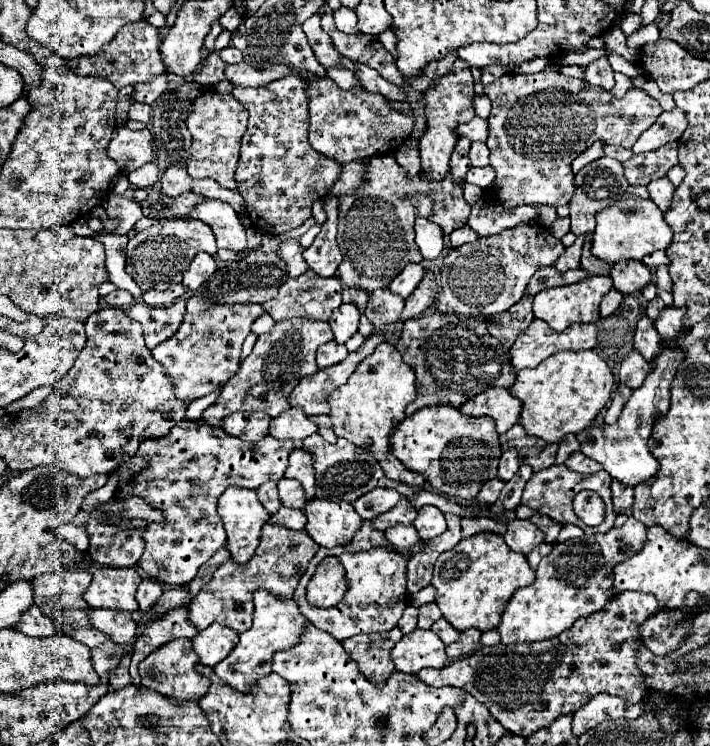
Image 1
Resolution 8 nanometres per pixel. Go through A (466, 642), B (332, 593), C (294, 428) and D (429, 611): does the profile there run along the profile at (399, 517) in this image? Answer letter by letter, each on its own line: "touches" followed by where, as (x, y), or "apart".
A: apart
B: apart
C: apart
D: apart

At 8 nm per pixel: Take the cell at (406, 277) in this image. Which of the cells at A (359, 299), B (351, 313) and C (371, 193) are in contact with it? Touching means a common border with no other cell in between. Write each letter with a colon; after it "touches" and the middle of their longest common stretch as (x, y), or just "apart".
A: apart
B: apart
C: touches (402, 270)

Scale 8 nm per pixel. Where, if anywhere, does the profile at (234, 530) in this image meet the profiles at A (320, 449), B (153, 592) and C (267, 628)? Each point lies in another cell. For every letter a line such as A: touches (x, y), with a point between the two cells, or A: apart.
A: apart
B: apart
C: apart

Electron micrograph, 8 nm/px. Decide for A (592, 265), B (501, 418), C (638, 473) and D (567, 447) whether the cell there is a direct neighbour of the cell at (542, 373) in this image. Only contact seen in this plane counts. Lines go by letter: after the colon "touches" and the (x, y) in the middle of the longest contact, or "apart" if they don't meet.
A: apart
B: touches (519, 402)
C: touches (583, 429)
D: touches (566, 435)

